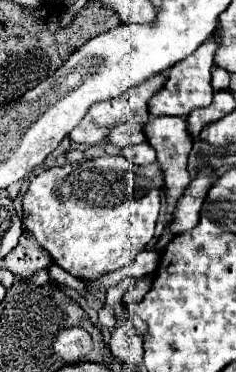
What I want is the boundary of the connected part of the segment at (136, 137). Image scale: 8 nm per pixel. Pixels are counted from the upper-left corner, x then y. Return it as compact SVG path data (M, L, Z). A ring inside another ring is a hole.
M122 123L110 131L108 139L110 139L110 143L114 143L118 147L146 143L146 133L142 133L142 129L144 129L142 123Z

